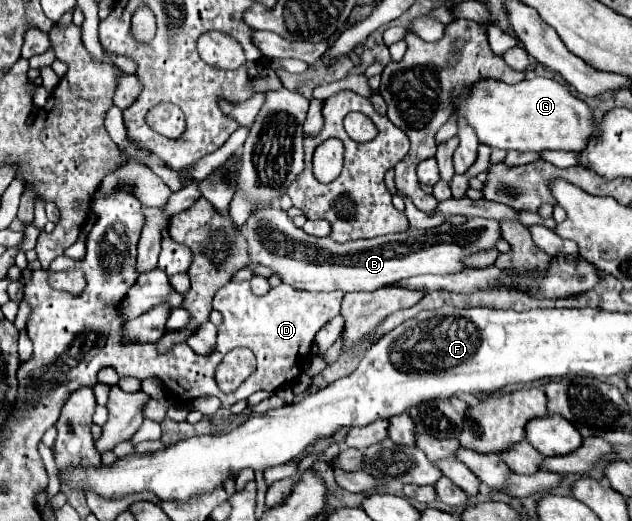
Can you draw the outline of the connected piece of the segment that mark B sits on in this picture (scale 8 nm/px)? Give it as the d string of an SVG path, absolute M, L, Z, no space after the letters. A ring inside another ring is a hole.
M279 207L261 209L245 223L245 239L249 243L251 259L259 265L271 267L283 283L303 291L375 291L393 285L413 275L447 275L463 267L463 259L481 249L495 247L499 239L499 223L495 219L473 217L461 227L443 223L435 229L409 229L403 233L389 233L373 239L355 239L337 243L331 237L311 237L297 229L285 211Z

